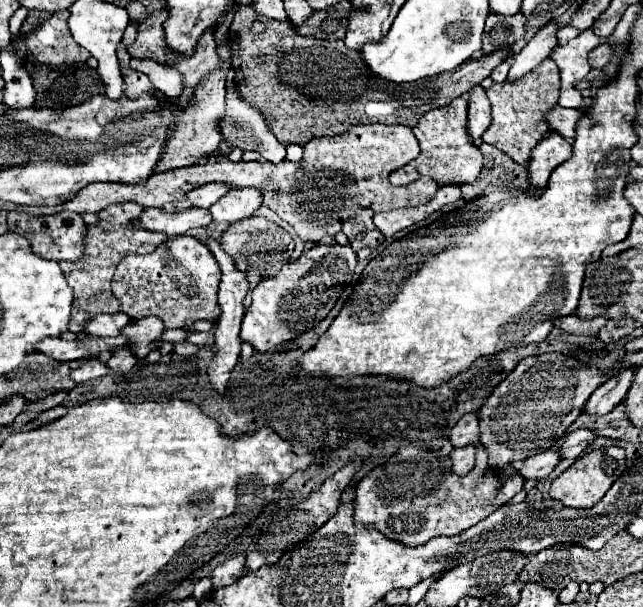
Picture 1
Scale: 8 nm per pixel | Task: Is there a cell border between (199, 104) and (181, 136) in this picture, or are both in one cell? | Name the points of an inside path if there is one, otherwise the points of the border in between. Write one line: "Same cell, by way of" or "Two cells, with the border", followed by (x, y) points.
Same cell, by way of (190, 124)

